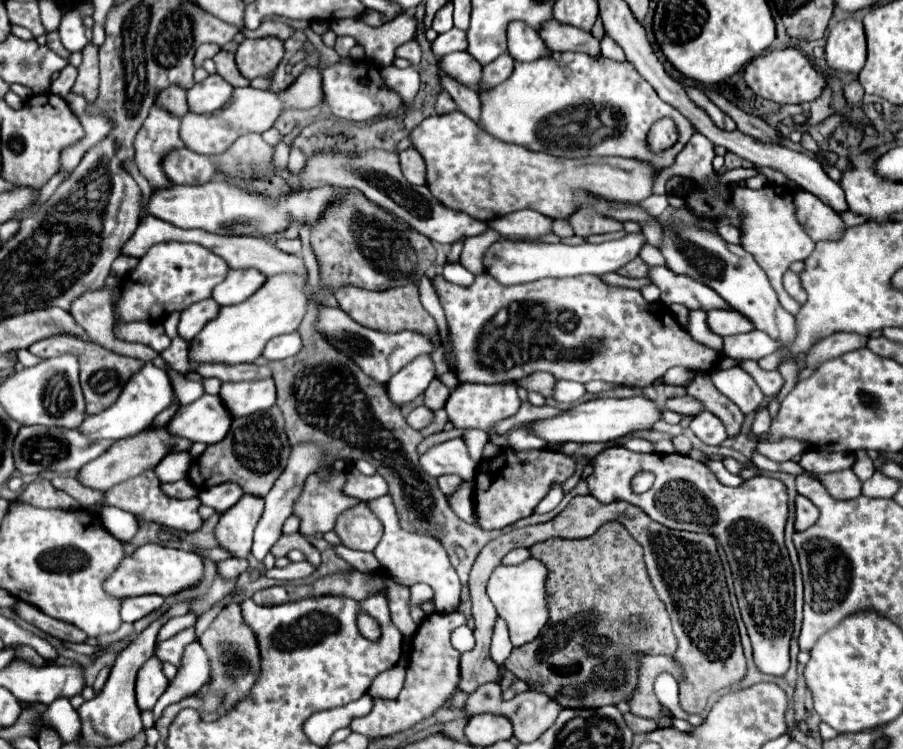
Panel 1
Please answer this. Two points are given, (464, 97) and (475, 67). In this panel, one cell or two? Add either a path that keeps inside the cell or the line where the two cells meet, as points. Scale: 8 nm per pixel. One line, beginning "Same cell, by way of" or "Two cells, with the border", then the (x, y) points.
Two cells, with the border (438, 64), (441, 65), (441, 67), (445, 70), (445, 73), (449, 75), (451, 79), (459, 80), (462, 84), (467, 85), (467, 87), (478, 88)

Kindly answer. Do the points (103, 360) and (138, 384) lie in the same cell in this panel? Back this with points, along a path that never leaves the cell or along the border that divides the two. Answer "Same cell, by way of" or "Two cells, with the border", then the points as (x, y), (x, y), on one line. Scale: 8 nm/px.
Two cells, with the border (87, 415), (103, 412), (116, 402), (124, 389), (125, 383), (128, 383), (128, 380), (145, 366), (145, 363)

